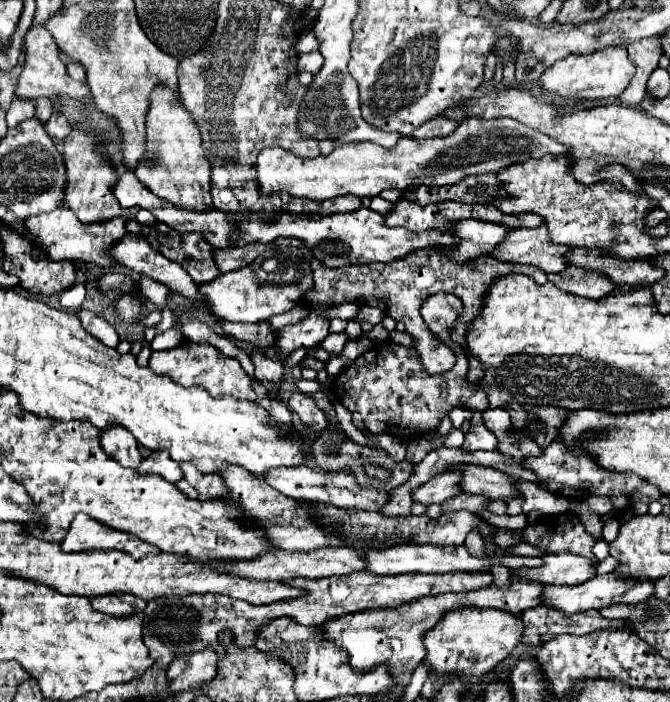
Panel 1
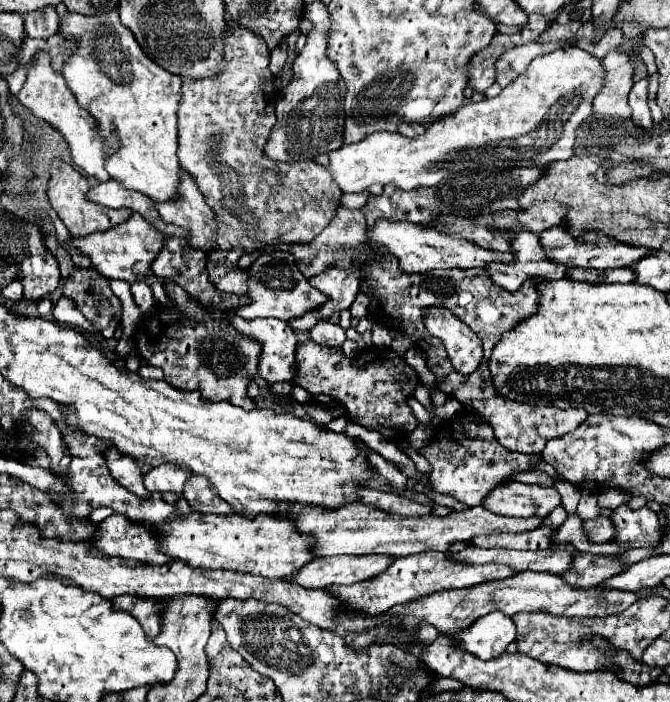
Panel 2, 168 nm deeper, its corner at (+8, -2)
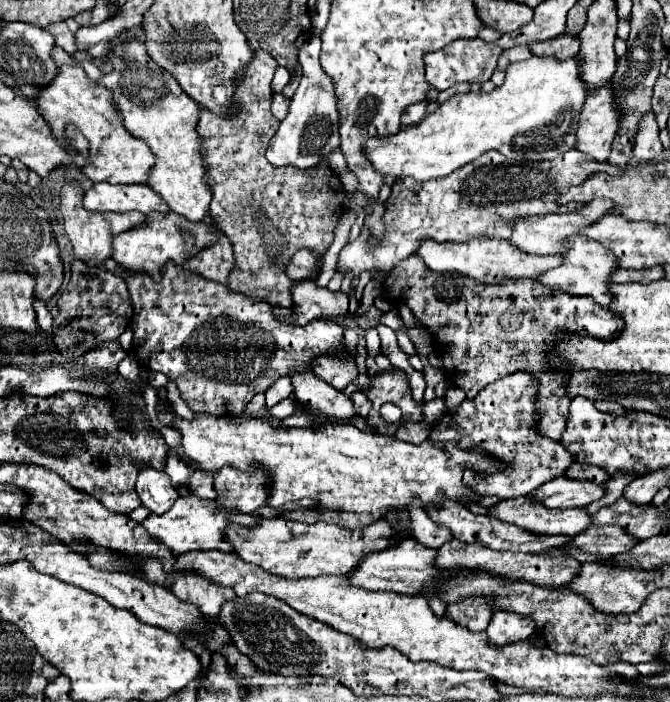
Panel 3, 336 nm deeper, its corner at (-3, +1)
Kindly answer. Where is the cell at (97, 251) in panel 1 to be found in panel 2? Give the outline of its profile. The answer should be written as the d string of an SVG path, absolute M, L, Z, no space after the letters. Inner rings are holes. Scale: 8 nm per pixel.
M132 213L132 217L128 221L116 225L112 229L98 231L88 237L80 237L80 243L78 241L74 243L74 247L92 261L92 269L96 269L100 275L104 275L108 279L124 279L128 283L134 283L136 279L146 279L152 287L154 299L163 311L170 308L171 304L164 287L160 285L156 275L150 271L150 265L156 259L162 245L164 245L164 235L160 231L156 231L152 225L148 225L148 221L144 221L144 217L140 217L138 213Z

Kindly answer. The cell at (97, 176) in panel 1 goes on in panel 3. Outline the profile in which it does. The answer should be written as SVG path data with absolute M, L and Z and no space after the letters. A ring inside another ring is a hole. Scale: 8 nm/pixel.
M67 184L61 192L61 212L63 212L65 234L71 240L75 258L83 260L87 266L103 266L103 262L107 258L111 258L113 238L121 232L141 226L145 222L145 214L139 214L139 212L127 212L127 214L111 214L111 212L99 214L99 212L95 212L95 214L91 214L79 206L79 202L83 202L81 196L83 196L83 190L77 184Z

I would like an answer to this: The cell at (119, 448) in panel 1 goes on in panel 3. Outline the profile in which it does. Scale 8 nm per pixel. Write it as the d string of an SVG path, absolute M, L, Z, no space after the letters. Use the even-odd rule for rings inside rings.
M143 468L137 478L137 494L143 502L145 508L149 508L153 514L163 514L167 512L175 498L179 498L177 490L171 484L171 478L165 472L153 470L153 468Z

